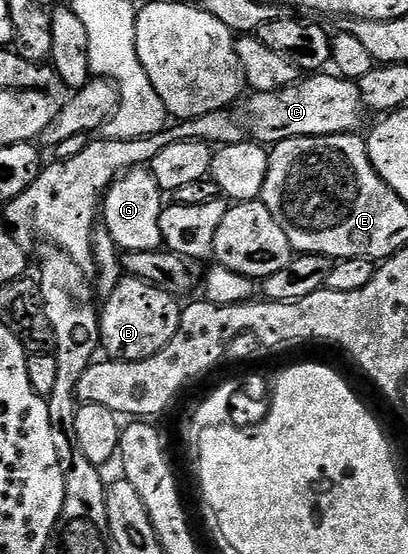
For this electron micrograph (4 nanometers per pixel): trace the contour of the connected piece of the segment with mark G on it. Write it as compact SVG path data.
M147 166L133 167L125 171L102 196L102 226L114 237L121 252L159 251L164 238L160 228L162 192L158 181Z

